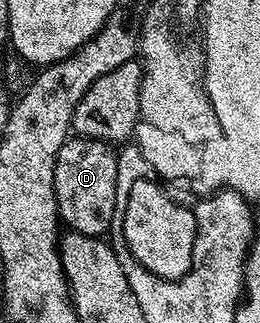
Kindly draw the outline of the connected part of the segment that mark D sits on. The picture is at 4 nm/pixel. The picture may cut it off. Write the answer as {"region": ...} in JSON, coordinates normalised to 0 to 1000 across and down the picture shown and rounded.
{"region":[[[269,427],[212,502],[212,613],[231,690],[254,709],[400,734],[431,709],[450,585],[450,471],[396,433]]]}

